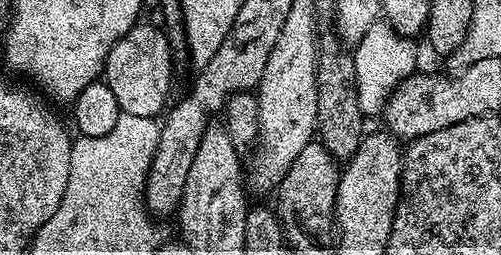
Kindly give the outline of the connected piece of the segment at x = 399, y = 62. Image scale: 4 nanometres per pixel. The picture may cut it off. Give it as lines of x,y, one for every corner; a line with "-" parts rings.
378,19
362,34
352,50
357,105
365,113
380,114
388,105
398,86
414,76
413,68
417,65
417,49
407,38
400,35
405,36
398,32
388,20

